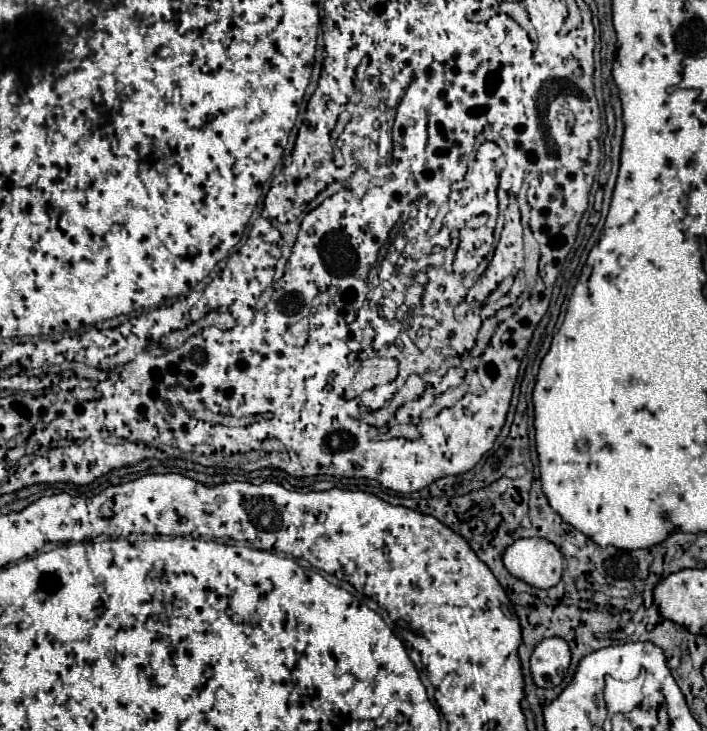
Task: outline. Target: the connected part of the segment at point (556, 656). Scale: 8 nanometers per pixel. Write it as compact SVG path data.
M544 638L532 652L530 672L538 688L554 688L566 676L570 648L562 638Z

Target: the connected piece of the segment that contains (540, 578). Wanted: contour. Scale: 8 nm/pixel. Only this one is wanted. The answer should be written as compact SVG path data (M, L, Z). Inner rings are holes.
M520 538L506 548L502 562L506 570L534 586L552 588L562 578L562 554L560 550L542 538Z

